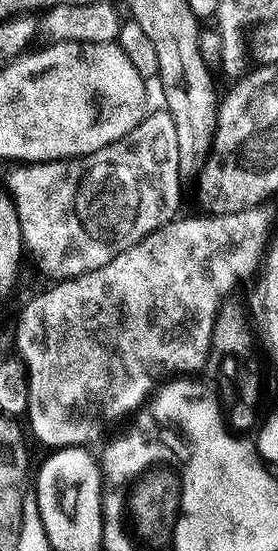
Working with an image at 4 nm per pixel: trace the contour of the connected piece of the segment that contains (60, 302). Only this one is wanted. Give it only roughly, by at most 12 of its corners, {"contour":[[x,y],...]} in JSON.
{"contour":[[173,219],[21,311],[27,428],[91,446],[205,368],[256,233]]}

